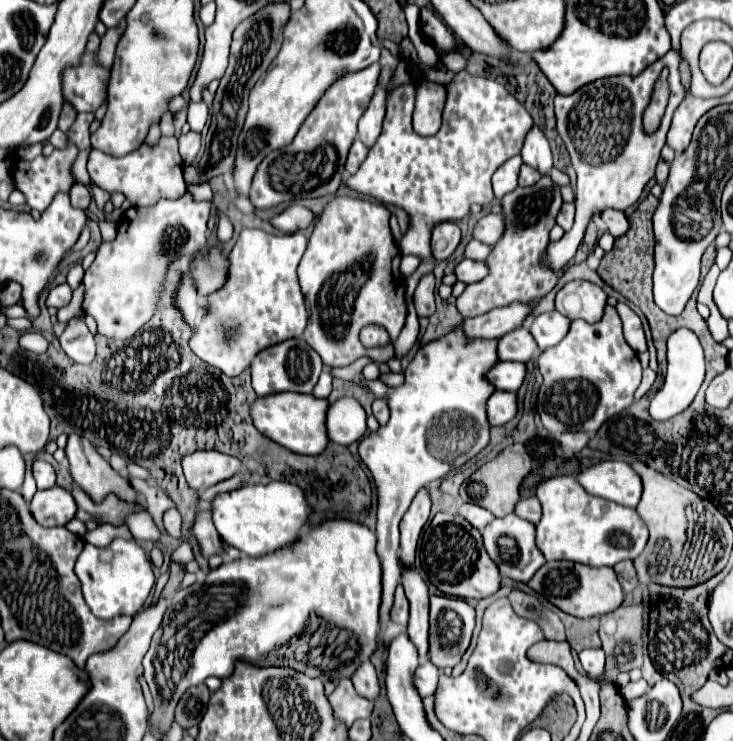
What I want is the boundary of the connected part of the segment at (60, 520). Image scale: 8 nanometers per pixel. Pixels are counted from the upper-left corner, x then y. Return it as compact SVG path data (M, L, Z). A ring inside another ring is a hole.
M62 486L38 490L30 502L32 514L42 526L66 526L76 516L76 500Z

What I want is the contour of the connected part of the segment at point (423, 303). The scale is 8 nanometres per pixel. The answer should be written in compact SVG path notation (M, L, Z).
M428 274L424 276L424 280L420 280L416 292L414 292L414 306L416 306L416 312L418 316L432 316L434 310L436 310L436 304L434 304L434 290L436 290L436 284L434 284L434 274Z

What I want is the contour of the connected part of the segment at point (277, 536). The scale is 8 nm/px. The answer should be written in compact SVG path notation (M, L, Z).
M290 482L248 484L244 488L218 494L212 500L214 526L222 540L248 556L266 556L288 548L300 536L300 528L308 522L308 502L304 490Z

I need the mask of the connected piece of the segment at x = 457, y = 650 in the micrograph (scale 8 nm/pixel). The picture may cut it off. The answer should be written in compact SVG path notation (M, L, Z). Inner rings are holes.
M430 596L430 662L444 670L446 666L454 668L462 654L466 652L474 630L474 608L462 600L452 596Z

